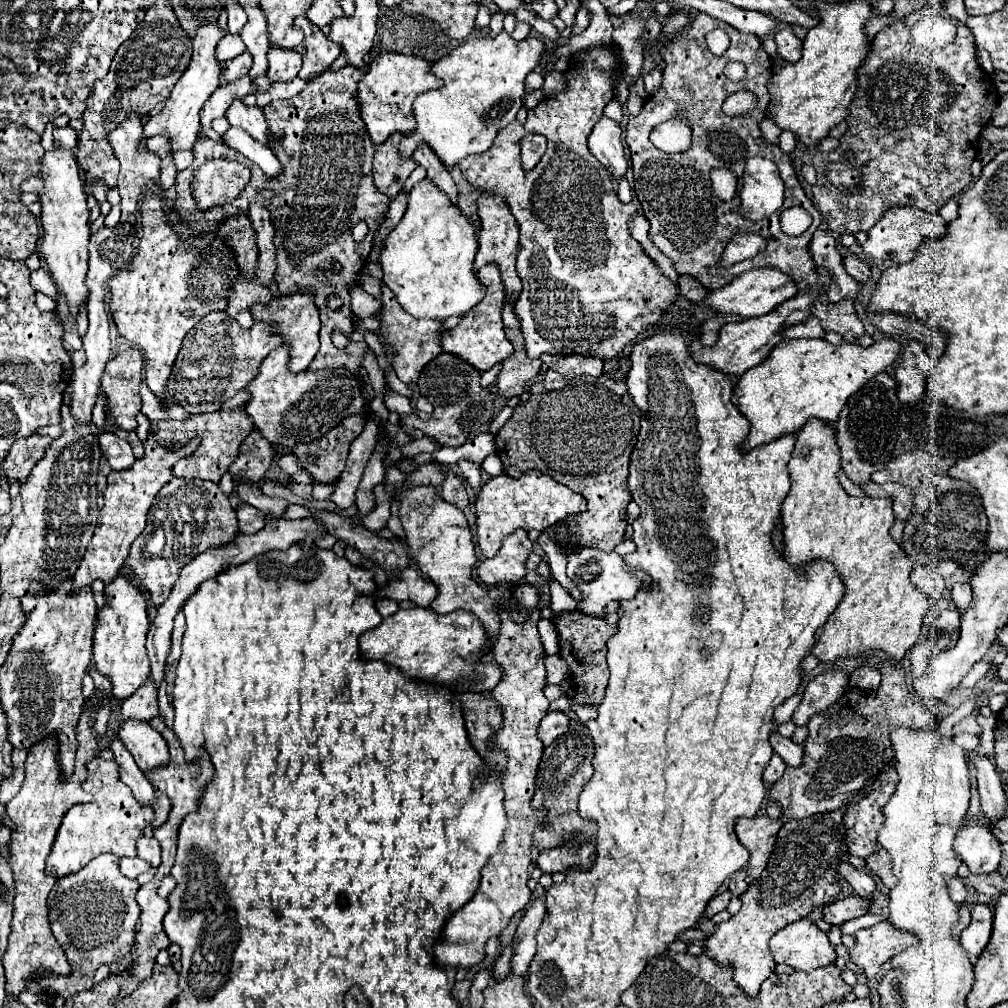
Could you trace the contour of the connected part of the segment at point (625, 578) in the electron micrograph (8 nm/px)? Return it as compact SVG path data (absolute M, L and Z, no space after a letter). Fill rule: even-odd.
M582 548L568 556L568 578L584 594L584 602L580 604L580 610L590 616L604 616L604 606L608 602L630 600L640 590L648 590L652 584L650 576L644 570L630 568L616 552L602 552L596 548Z

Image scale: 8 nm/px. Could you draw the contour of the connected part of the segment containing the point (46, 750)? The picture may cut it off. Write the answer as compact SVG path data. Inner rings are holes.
M84 712L80 716L76 738L78 738L78 750L76 750L76 766L72 778L66 782L60 778L58 768L58 742L54 738L42 740L40 744L32 746L28 750L26 758L26 780L20 788L20 792L6 804L6 816L12 820L14 828L10 830L10 868L14 872L14 886L16 886L16 898L14 898L14 918L12 918L12 932L8 936L8 948L6 954L10 960L6 960L4 954L4 970L6 970L6 994L8 1000L16 1000L22 990L26 990L26 982L34 980L36 976L42 976L46 972L50 974L70 974L72 968L64 956L62 946L56 942L56 938L50 932L48 922L48 894L54 888L56 880L52 876L44 874L44 862L50 854L50 848L54 844L56 832L60 828L60 822L64 814L80 803L89 803L93 796L82 789L82 780L86 778L86 762L90 762L98 752L96 734L92 730L92 712Z

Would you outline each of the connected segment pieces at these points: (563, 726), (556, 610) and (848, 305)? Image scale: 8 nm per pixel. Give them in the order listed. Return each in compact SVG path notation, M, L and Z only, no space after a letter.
M554 710L554 712L548 712L548 714L542 718L540 728L538 728L538 736L540 736L540 740L542 740L544 748L546 748L546 746L550 746L558 736L562 736L566 730L568 730L568 716L566 716L564 712Z
M554 578L550 581L551 605L554 614L573 612L577 608L577 602Z
M844 300L840 304L814 302L812 312L820 320L824 332L836 332L846 342L856 342L864 334L864 324L856 316L854 300Z

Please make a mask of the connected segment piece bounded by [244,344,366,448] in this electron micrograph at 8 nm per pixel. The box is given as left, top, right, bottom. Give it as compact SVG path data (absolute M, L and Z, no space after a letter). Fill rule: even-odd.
M282 344L270 352L256 378L246 386L250 398L244 402L246 414L254 420L254 428L272 444L282 448L294 448L296 444L310 444L338 426L346 416L366 412L360 382L342 370L320 370L292 374L286 366L288 348Z

